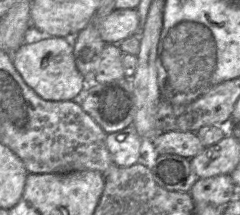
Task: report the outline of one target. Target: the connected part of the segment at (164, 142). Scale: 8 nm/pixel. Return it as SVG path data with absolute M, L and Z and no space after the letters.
M170 131L160 134L153 141L153 155L175 154L191 159L204 148L195 132Z

